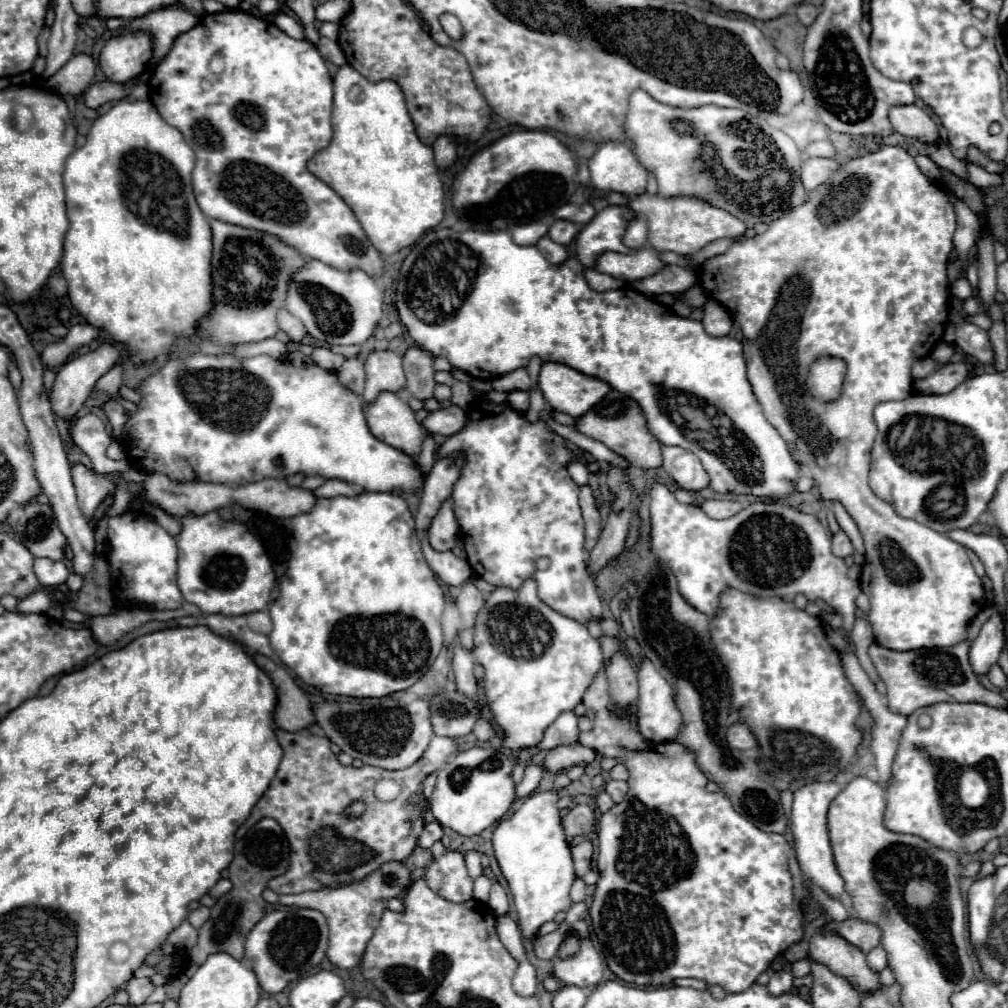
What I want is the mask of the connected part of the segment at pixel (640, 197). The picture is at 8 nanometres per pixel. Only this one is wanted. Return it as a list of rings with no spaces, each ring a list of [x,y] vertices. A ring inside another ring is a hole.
[[[650,193],[626,195],[626,207],[648,219],[648,243],[658,251],[672,251],[678,255],[694,255],[716,239],[734,239],[746,231],[746,225],[724,209],[706,203],[700,197],[660,197]]]

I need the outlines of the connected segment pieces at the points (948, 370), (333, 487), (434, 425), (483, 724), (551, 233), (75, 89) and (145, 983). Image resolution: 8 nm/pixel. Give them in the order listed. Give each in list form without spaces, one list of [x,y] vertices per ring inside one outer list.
[[[946,363],[936,373],[918,379],[914,383],[914,389],[918,393],[948,393],[966,379],[968,371],[970,371],[968,363]]]
[[[328,479],[318,489],[314,489],[312,493],[316,497],[336,497],[336,495],[352,497],[354,493],[358,493],[358,489],[354,485],[350,485],[350,483],[344,483],[344,481],[338,481],[338,479]]]
[[[450,405],[446,409],[438,409],[428,413],[428,417],[422,421],[422,427],[434,435],[454,435],[456,431],[460,431],[466,425],[466,413],[464,409],[460,409],[458,405]]]
[[[478,715],[478,721],[474,725],[474,735],[478,737],[478,741],[490,741],[496,735],[496,729],[494,729],[494,725],[488,719]]]
[[[562,219],[554,221],[548,229],[548,237],[560,245],[568,245],[576,237],[576,233],[578,233],[578,227],[572,221],[562,221]]]
[[[74,55],[58,71],[58,95],[80,95],[94,77],[94,61],[88,55]]]
[[[132,977],[126,983],[126,991],[130,995],[130,1005],[142,1005],[146,1001],[146,997],[152,993],[152,989],[154,989],[154,985],[148,977],[144,977],[144,979]]]

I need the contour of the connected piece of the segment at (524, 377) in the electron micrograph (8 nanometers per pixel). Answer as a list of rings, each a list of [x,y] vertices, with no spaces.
[[[516,369],[512,373],[506,373],[498,379],[492,381],[494,389],[528,389],[530,387],[530,377],[526,373],[526,369]]]

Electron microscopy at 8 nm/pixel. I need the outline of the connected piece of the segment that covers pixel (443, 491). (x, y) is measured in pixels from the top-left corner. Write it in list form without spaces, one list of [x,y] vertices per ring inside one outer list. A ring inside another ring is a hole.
[[[462,457],[438,459],[434,463],[430,475],[424,481],[422,499],[420,499],[420,507],[416,513],[416,529],[418,531],[428,531],[442,501],[446,501],[452,495],[454,481],[458,479],[462,465],[464,465]]]

